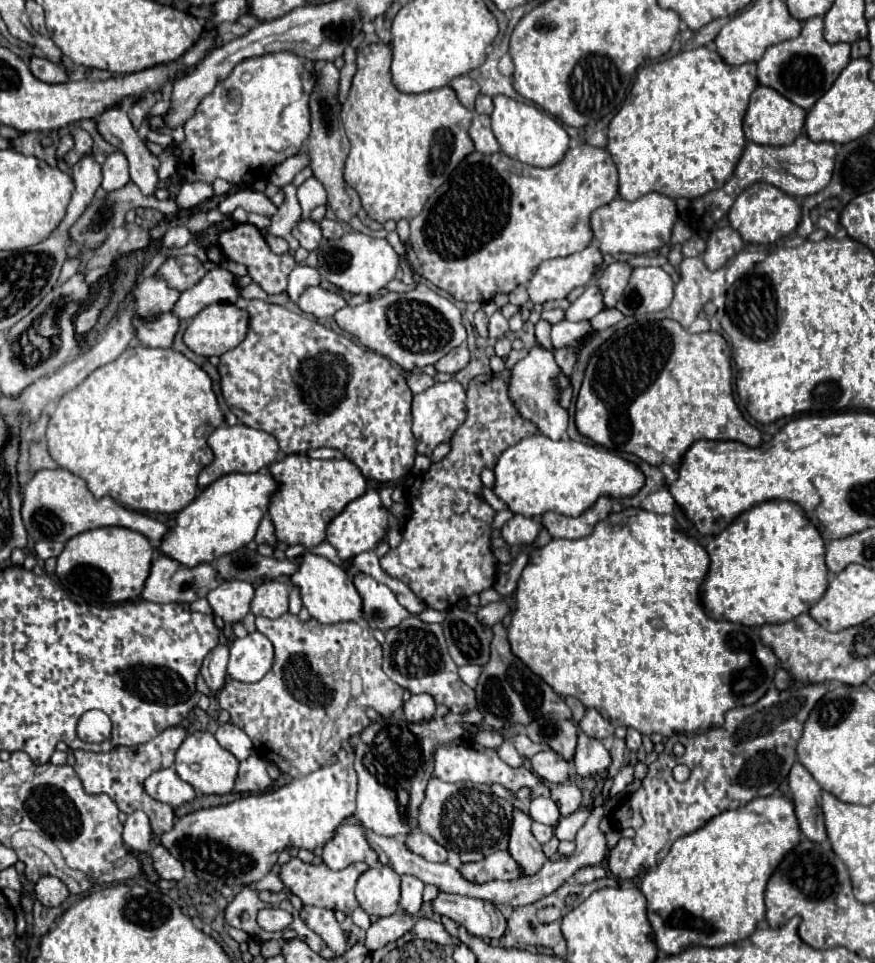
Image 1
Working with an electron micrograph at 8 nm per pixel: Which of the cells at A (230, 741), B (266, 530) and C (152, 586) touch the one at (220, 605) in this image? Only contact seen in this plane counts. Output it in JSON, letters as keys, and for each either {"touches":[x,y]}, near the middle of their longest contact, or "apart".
{"A":"apart","B":"apart","C":{"touches":[213,588]}}

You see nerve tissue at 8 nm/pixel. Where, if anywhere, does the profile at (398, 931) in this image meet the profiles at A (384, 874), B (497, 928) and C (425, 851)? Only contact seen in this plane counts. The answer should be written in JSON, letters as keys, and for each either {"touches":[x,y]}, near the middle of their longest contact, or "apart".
{"A":{"touches":[388,915]},"B":"apart","C":"apart"}

